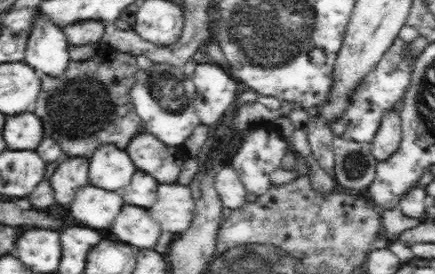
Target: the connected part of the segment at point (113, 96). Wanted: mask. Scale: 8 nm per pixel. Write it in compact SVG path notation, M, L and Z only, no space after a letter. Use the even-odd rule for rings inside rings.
M102 46L90 60L68 63L67 70L58 78L40 74L41 91L34 111L40 115L40 119L44 119L44 133L58 141L63 153L70 157L89 158L94 148L101 144L114 144L120 149L126 149L136 134L145 132L145 124L141 122L141 117L129 99L129 88L134 82L134 72L138 69L136 58L130 53L120 53L109 46Z

